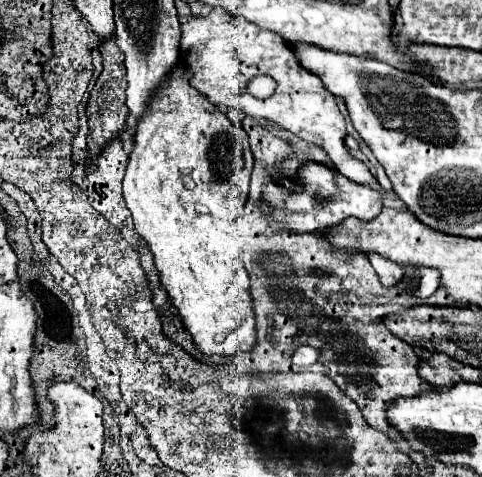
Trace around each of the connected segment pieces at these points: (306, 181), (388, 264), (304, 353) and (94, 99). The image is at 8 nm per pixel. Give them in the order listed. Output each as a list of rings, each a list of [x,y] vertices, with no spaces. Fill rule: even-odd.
[[[318,163],[304,165],[294,179],[294,185],[302,187],[302,193],[292,191],[286,183],[268,183],[264,187],[264,199],[260,209],[270,209],[272,219],[280,219],[288,223],[294,231],[314,231],[314,229],[328,229],[344,221],[346,217],[358,217],[362,221],[374,219],[382,211],[382,193],[370,189],[368,185],[354,183],[346,179],[336,169],[328,169]]]
[[[374,253],[368,255],[368,261],[376,269],[382,285],[390,287],[390,285],[396,285],[402,279],[402,267],[398,263],[394,263],[394,261],[390,261],[382,255],[374,255]]]
[[[300,347],[300,349],[294,353],[294,357],[292,357],[292,363],[294,363],[294,367],[298,367],[298,369],[310,367],[310,365],[314,365],[316,361],[318,361],[318,351],[312,349],[312,347]]]
[[[112,35],[110,39],[104,39],[100,45],[100,53],[104,57],[104,71],[98,77],[90,99],[88,99],[88,125],[90,125],[90,133],[88,133],[88,153],[92,157],[90,165],[94,167],[96,157],[100,147],[106,145],[106,141],[110,141],[112,137],[120,135],[124,131],[124,123],[128,117],[128,107],[126,107],[126,67],[124,67],[124,55],[120,51],[120,47],[116,45],[116,37]]]

